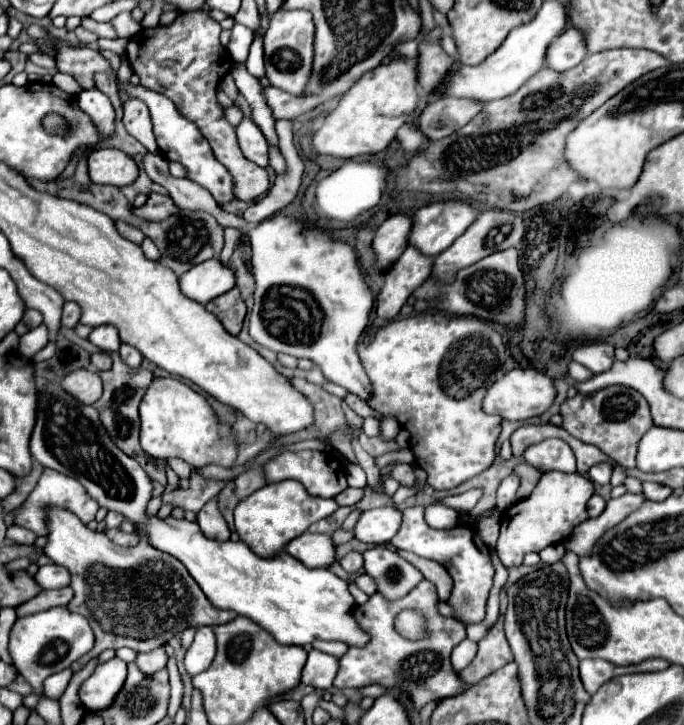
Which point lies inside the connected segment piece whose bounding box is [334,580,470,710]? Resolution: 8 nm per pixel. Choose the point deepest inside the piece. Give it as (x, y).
(424, 671)

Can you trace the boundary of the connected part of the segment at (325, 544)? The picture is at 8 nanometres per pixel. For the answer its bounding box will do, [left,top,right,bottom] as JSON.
[286,532,336,568]

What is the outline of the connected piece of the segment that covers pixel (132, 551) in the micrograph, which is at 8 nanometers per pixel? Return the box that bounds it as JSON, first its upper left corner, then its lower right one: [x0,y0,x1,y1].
[44,506,238,672]

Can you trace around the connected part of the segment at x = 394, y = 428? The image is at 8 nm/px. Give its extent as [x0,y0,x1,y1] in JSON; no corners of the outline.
[380,416,400,442]

